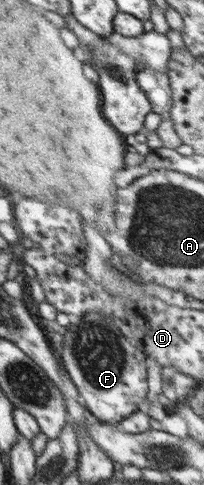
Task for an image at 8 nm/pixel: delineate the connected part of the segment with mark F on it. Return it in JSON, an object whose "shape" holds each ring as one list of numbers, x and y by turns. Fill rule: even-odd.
{"shape":[[87,312,73,319,64,333,61,363,71,377,79,395,85,400,85,407,105,424,117,424,143,407,148,392,147,355,126,338,113,320,106,319,103,313]]}

